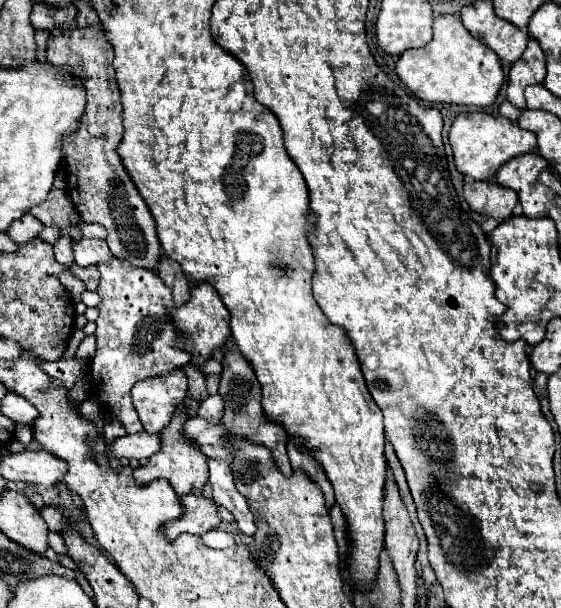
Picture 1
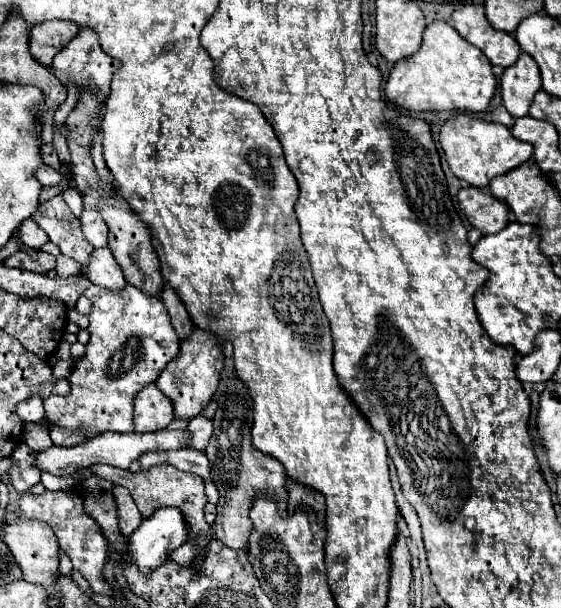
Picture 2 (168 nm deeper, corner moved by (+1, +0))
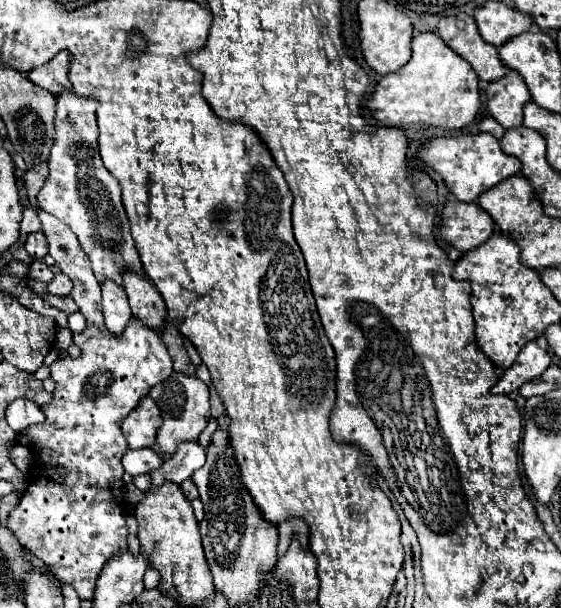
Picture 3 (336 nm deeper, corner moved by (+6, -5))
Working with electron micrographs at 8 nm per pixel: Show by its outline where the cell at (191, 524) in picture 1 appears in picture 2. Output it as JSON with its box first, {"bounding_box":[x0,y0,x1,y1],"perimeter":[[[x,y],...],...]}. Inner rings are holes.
{"bounding_box":[127,507,187,575],"perimeter":[[[163,507],[151,519],[143,519],[139,529],[127,539],[129,563],[137,565],[145,575],[163,565],[171,551],[187,541],[187,525],[175,507]]]}

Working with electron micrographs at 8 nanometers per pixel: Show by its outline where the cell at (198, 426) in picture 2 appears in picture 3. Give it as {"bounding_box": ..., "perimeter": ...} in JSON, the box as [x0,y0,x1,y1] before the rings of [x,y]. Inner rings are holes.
{"bounding_box":[150,440,206,490],"perimeter":[[[192,440],[180,442],[176,452],[164,460],[162,468],[154,470],[150,474],[152,476],[152,488],[150,490],[154,490],[164,480],[170,480],[176,484],[184,482],[186,478],[192,476],[194,470],[204,466],[204,460],[206,460],[206,454],[204,454],[204,446],[200,446],[200,442],[192,442]]]}

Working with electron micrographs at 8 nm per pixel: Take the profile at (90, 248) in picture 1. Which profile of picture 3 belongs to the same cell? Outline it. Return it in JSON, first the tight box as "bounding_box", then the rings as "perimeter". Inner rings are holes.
{"bounding_box":[102,280,132,334],"perimeter":[[[112,280],[102,282],[102,312],[106,328],[110,328],[110,332],[114,334],[122,332],[126,320],[130,320],[132,316],[124,288]]]}

